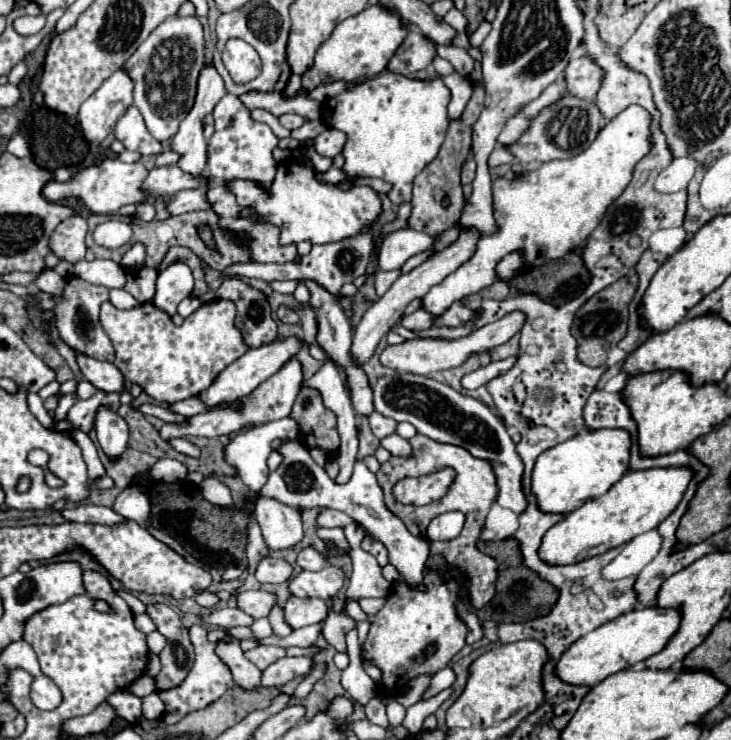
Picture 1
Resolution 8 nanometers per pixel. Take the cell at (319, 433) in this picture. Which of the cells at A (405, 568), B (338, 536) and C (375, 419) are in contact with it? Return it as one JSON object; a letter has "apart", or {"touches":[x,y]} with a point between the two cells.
{"A":{"touches":[302,443]},"B":"apart","C":"apart"}

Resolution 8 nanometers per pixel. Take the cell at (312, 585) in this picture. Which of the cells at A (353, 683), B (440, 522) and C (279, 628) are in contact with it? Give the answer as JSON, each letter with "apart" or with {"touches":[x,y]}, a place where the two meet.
{"A":"apart","B":"apart","C":"apart"}

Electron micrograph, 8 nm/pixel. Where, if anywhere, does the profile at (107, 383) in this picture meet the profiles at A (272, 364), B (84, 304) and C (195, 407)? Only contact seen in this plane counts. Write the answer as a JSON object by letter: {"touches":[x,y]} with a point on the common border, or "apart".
{"A":"apart","B":{"touches":[94,358]},"C":"apart"}

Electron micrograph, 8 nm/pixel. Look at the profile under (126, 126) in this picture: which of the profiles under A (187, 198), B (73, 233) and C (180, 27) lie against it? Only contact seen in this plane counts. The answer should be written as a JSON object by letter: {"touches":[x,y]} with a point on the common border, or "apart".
{"A":"apart","B":"apart","C":{"touches":[145,124]}}

